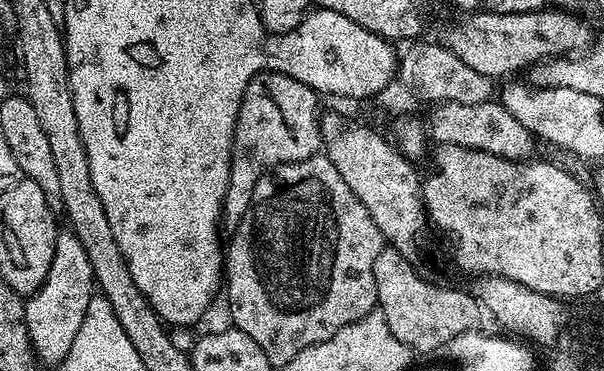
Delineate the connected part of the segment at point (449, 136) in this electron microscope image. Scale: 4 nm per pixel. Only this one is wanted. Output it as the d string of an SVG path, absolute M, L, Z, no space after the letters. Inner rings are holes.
M492 99L478 104L464 104L463 102L437 102L432 105L429 117L424 117L423 132L434 145L458 144L464 148L474 148L480 152L490 152L508 160L523 160L535 145L533 133L528 132L499 102Z

